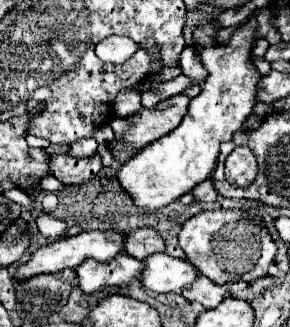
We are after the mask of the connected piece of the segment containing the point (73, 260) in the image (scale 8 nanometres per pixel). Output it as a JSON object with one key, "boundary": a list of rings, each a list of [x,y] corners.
{"boundary":[[[96,230],[82,232],[78,236],[58,238],[56,242],[38,248],[26,264],[20,264],[16,278],[24,280],[24,278],[30,278],[30,276],[36,276],[36,274],[60,272],[64,268],[78,268],[88,258],[94,258],[96,262],[110,262],[112,258],[116,258],[122,252],[124,252],[124,234],[120,234],[120,232],[96,232]]]}

